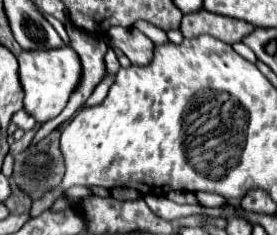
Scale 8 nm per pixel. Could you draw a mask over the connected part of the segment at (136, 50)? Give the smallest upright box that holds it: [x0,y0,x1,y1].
[106,26,153,66]

